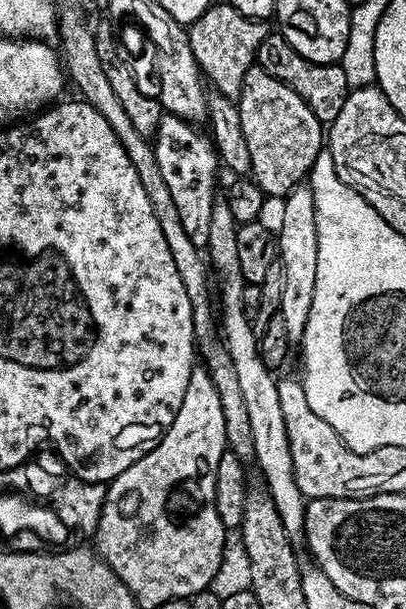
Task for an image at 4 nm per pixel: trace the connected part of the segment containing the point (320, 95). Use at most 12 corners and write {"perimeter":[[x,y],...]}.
{"perimeter":[[280,31],[255,65],[291,87],[323,123],[347,103],[341,64],[303,59]]}

